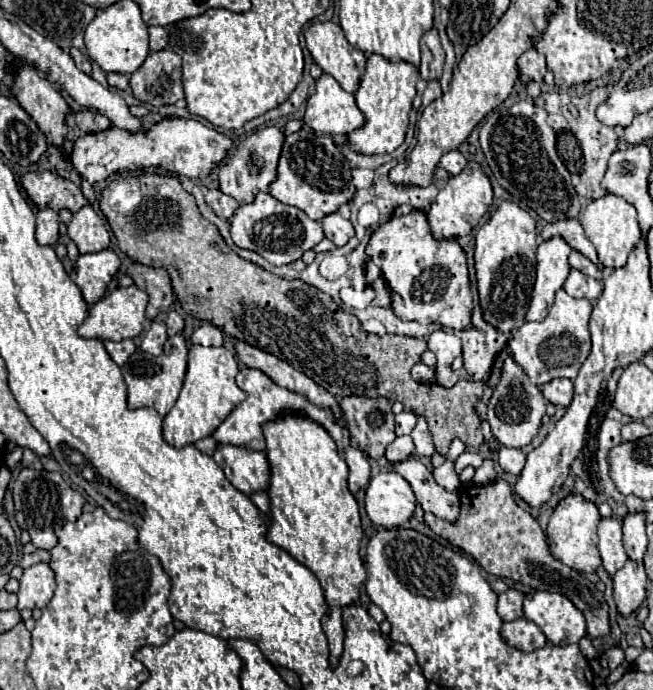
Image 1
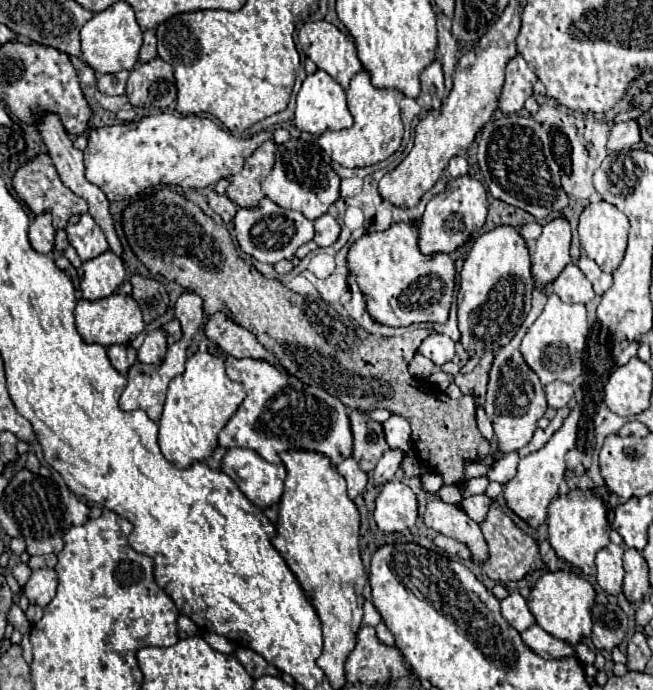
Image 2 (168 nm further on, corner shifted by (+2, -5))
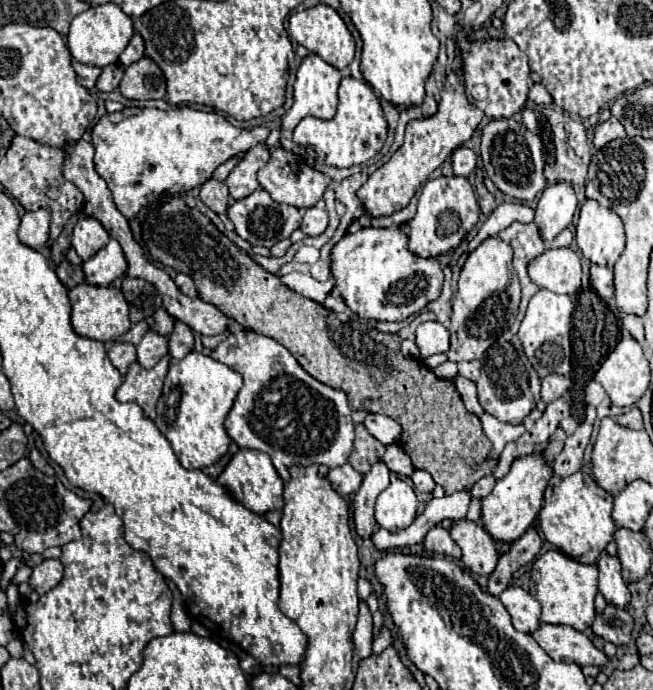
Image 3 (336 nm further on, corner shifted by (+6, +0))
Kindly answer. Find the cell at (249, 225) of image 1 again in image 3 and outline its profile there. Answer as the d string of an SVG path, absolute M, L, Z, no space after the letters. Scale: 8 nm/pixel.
M257 190L251 196L233 202L227 210L227 216L235 224L235 232L243 240L247 240L251 246L265 246L265 248L271 248L273 244L289 238L293 230L297 230L303 222L303 212L299 208L275 202L265 190Z

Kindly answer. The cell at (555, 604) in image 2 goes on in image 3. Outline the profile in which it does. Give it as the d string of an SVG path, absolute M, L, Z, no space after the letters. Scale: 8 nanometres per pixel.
M559 550L545 552L533 562L533 598L541 604L541 622L567 624L579 632L587 630L595 618L595 594L597 594L597 566L581 564Z

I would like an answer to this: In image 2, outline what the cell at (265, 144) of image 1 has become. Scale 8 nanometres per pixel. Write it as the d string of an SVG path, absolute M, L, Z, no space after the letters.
M265 141L247 161L245 167L231 177L231 185L227 189L227 197L239 207L255 207L265 195L259 187L261 179L269 175L273 169L275 143Z

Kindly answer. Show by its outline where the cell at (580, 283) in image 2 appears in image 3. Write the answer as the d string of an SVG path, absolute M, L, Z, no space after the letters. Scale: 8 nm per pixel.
M571 248L545 250L529 264L529 276L539 288L555 294L577 296L581 292L581 262Z

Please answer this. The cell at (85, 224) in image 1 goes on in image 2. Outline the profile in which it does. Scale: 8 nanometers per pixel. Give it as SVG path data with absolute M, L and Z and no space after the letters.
M83 213L77 225L69 225L67 235L69 235L69 243L75 247L81 261L89 261L109 249L103 231L99 229L99 225L93 221L89 213Z

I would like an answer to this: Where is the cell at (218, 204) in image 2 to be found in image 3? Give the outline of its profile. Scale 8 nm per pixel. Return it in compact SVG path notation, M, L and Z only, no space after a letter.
M207 180L203 186L201 186L201 192L199 192L199 198L203 200L203 204L207 208L211 208L213 212L217 214L225 214L227 212L227 206L229 206L229 190L223 182L217 182L217 180Z

